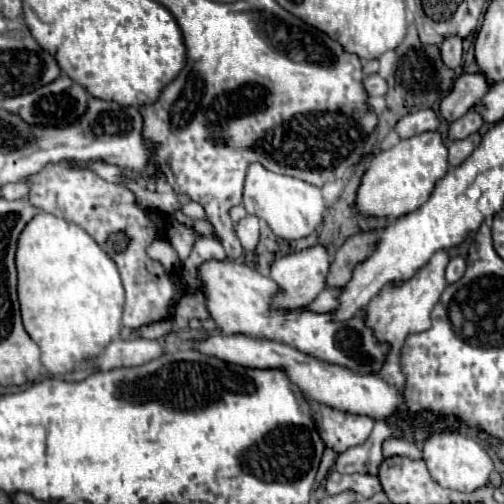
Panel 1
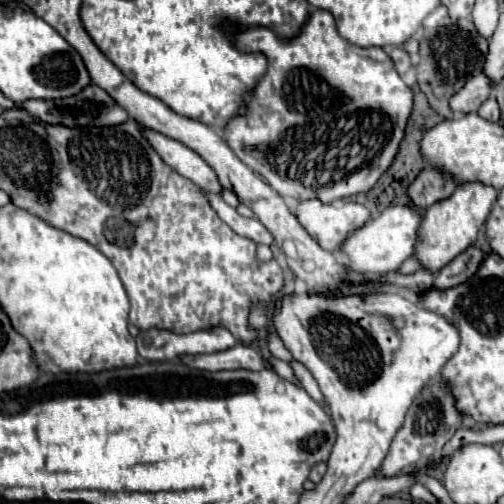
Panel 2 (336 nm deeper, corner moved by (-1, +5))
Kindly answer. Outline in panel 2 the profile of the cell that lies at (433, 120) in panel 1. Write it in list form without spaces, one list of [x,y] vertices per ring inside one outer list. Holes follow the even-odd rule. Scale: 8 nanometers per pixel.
[[[478,74],[470,78],[462,90],[458,90],[450,98],[450,110],[452,112],[476,112],[480,104],[490,96],[490,84],[486,76]]]

